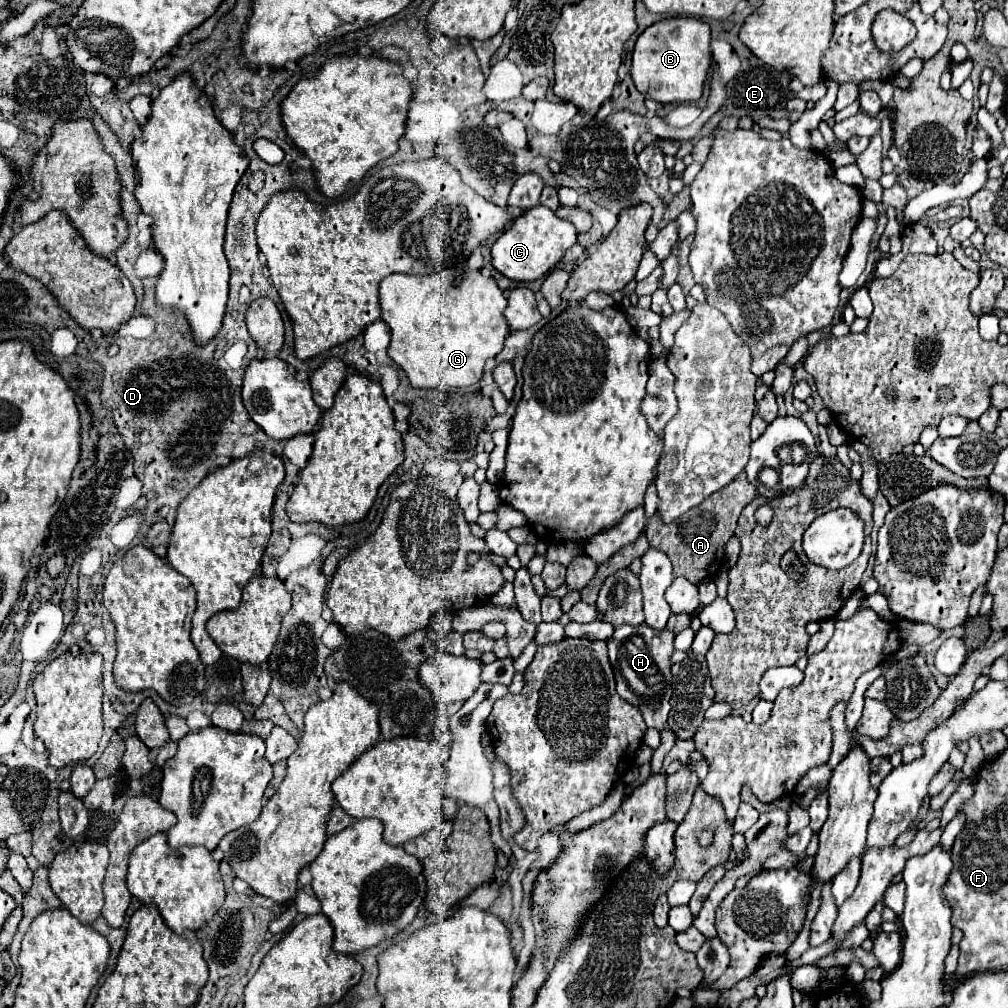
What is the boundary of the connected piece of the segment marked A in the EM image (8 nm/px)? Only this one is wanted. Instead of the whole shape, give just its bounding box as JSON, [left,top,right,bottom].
[647,473,757,585]

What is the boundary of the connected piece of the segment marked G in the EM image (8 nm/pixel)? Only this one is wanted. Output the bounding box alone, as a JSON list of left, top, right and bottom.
[379,261,509,387]

